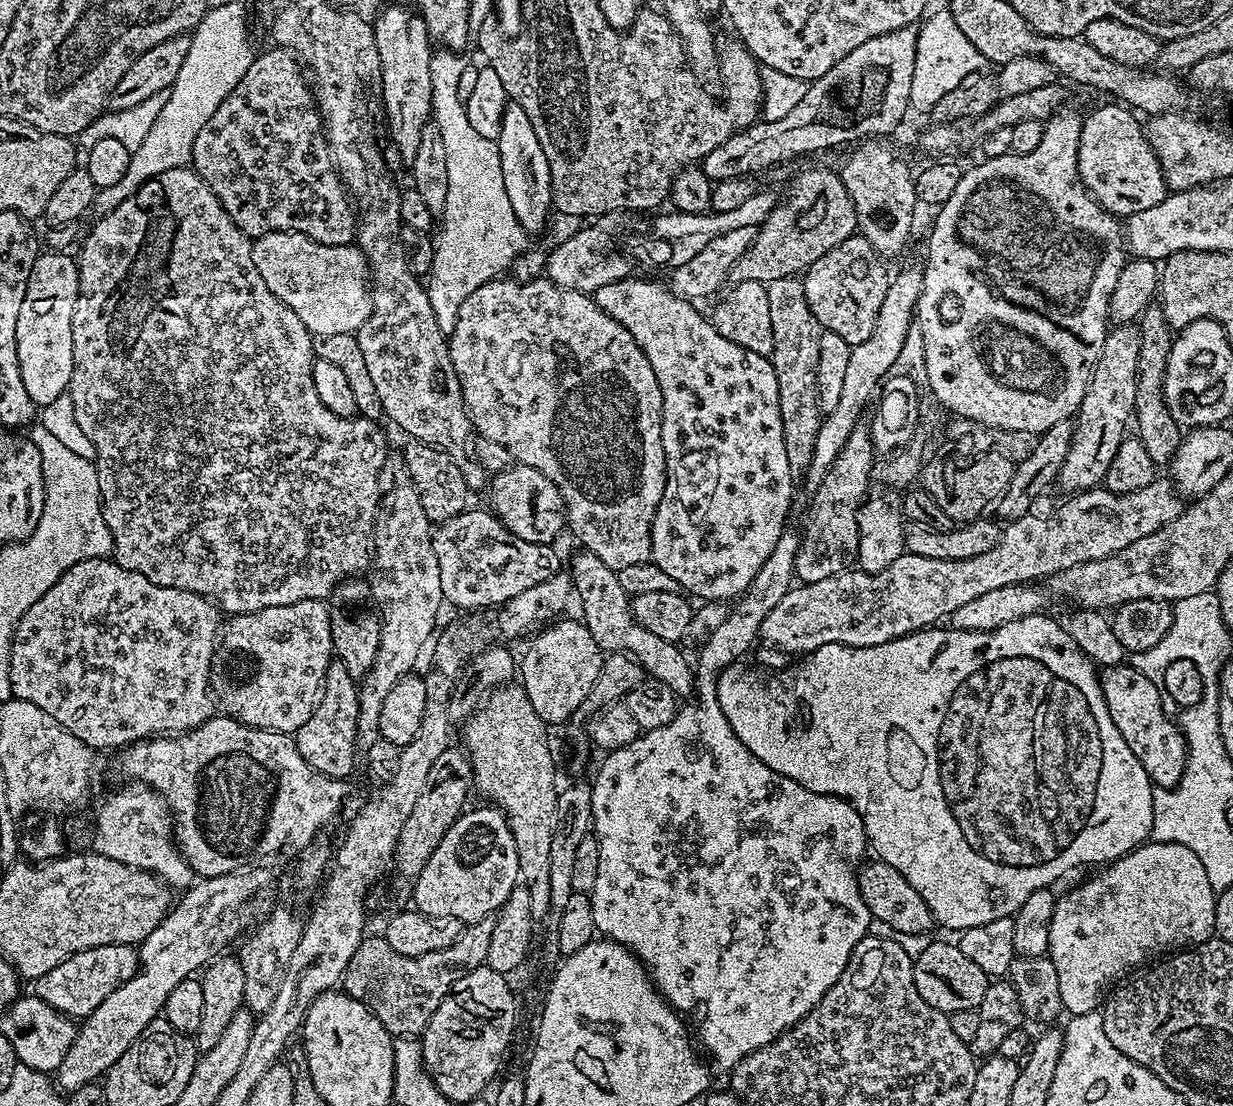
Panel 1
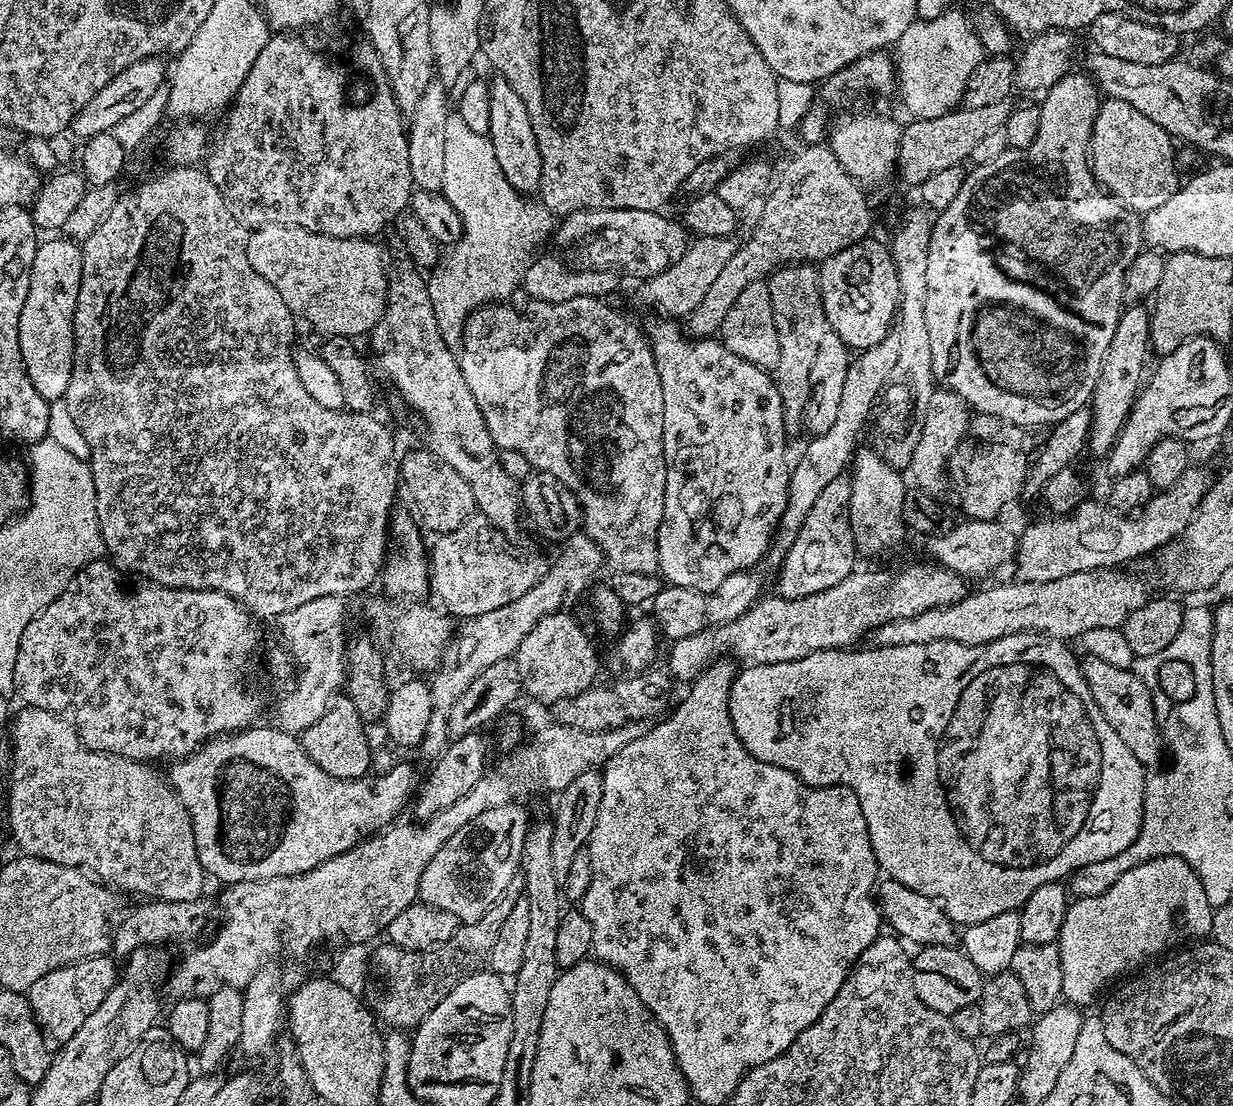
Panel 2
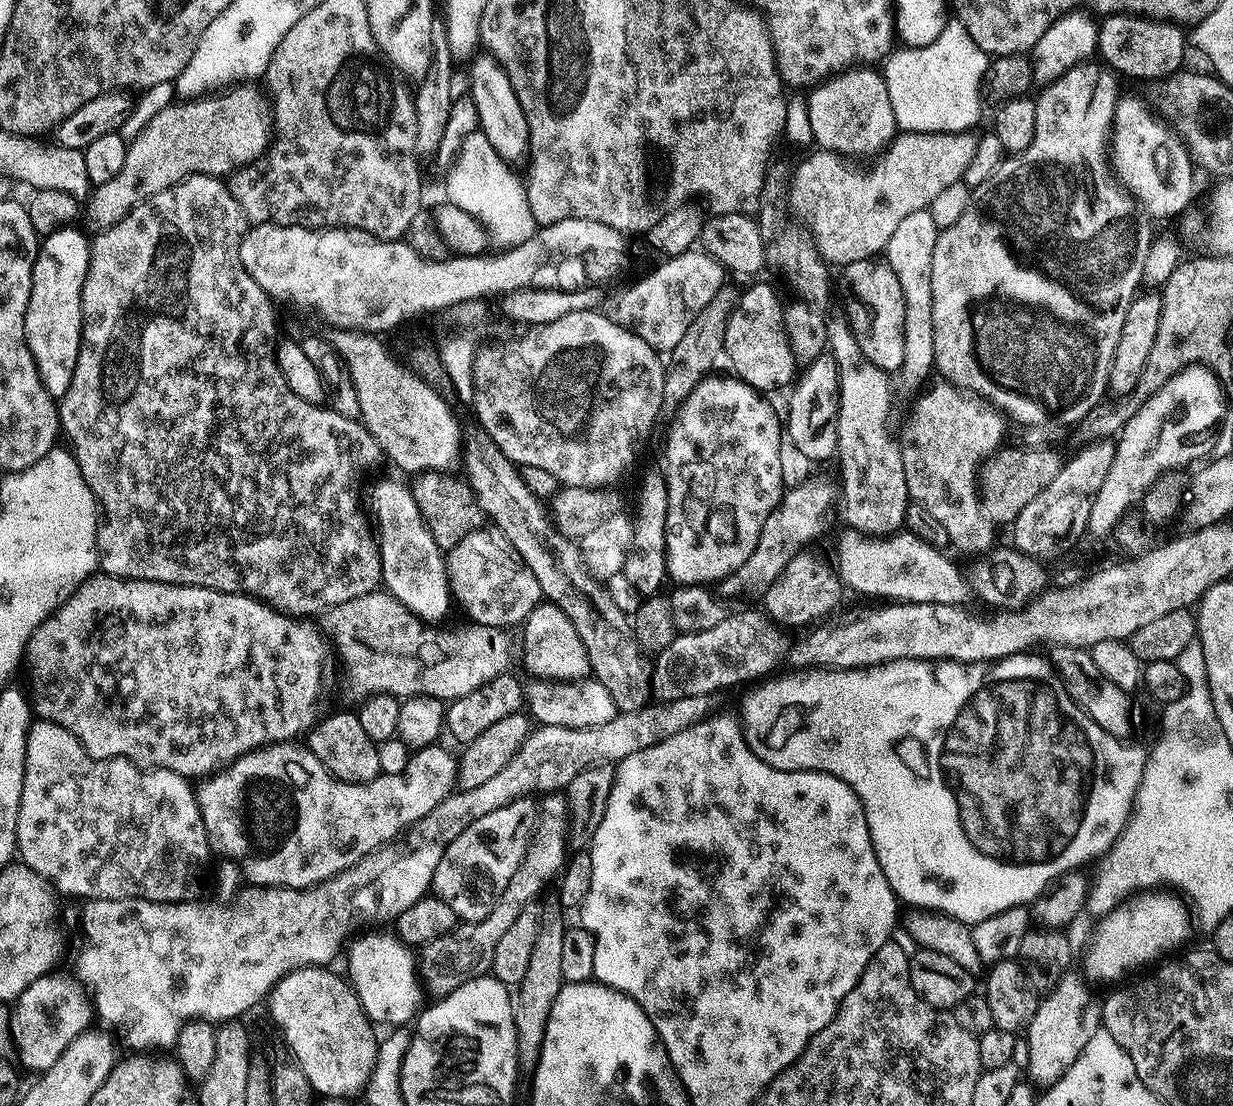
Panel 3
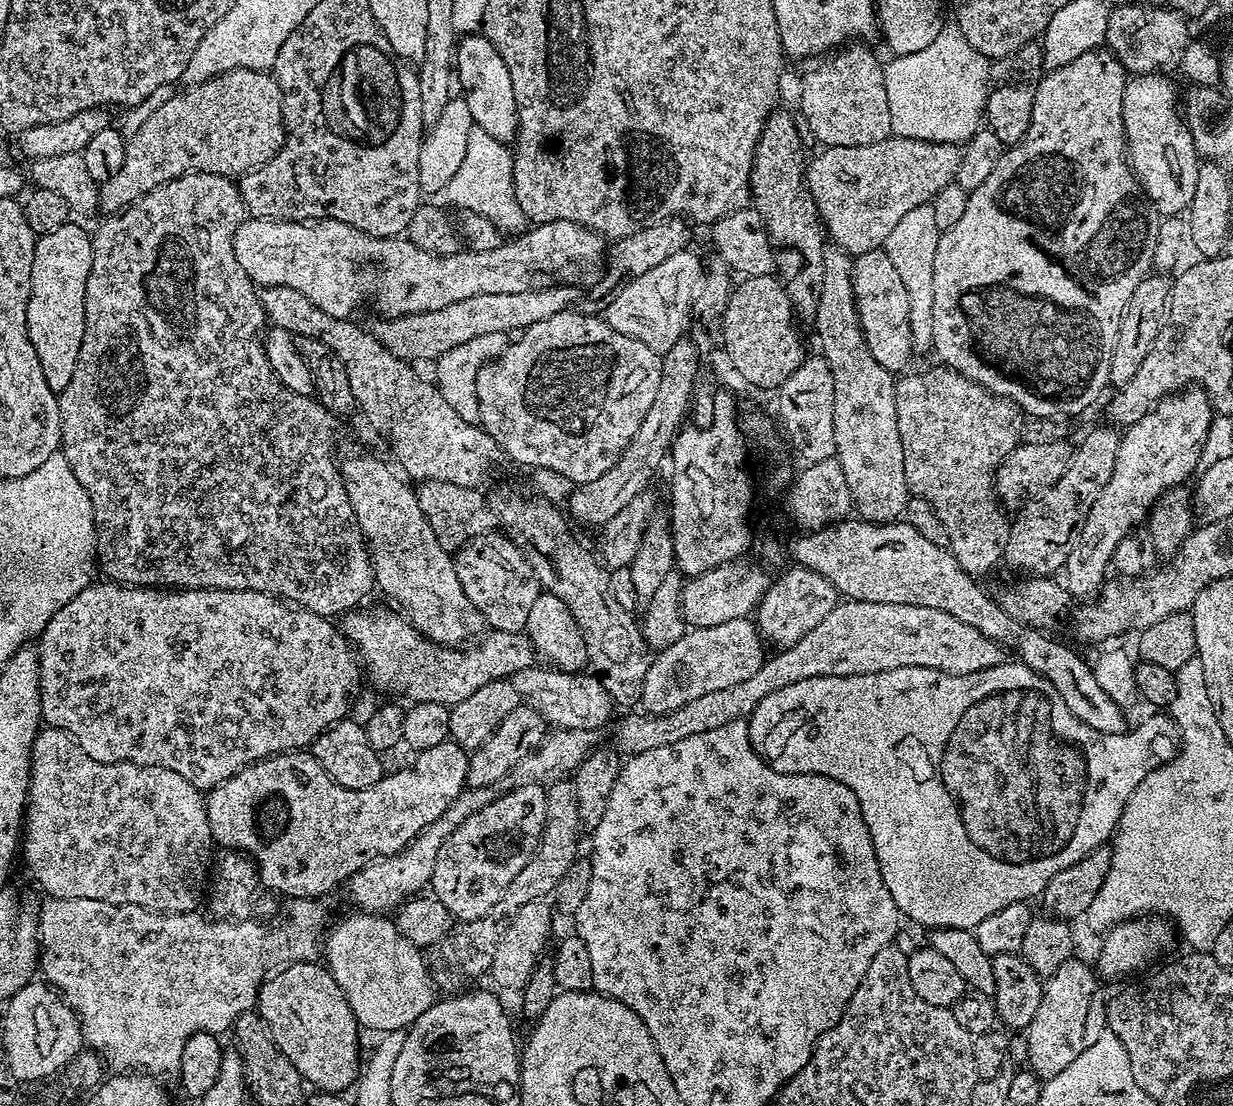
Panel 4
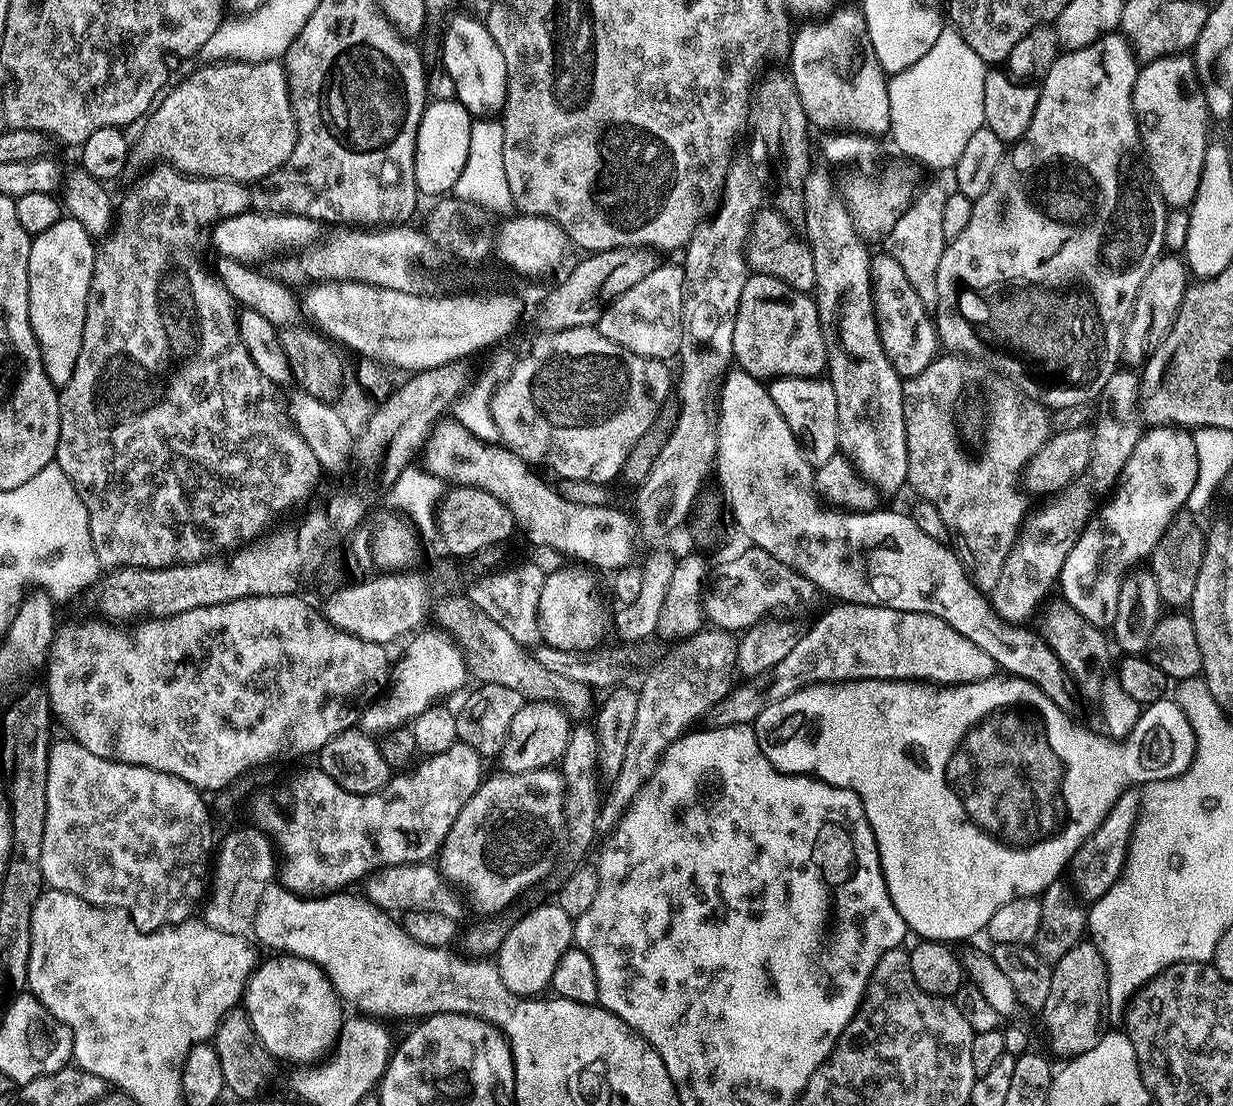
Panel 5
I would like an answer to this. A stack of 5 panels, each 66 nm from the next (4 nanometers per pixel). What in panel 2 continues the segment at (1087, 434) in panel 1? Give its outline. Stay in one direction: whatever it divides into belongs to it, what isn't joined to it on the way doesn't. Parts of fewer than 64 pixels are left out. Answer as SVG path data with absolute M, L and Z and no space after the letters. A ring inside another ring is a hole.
M1144 306L1125 307L1118 318L1118 327L1114 330L1114 339L1104 359L1102 374L1096 383L1096 389L1090 401L1092 429L1088 435L1089 453L1100 458L1107 457L1120 436L1126 418L1132 413L1137 395L1145 383L1144 367L1148 364L1148 352L1152 348L1152 313Z

